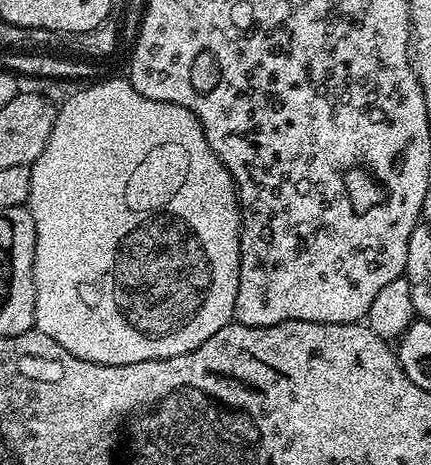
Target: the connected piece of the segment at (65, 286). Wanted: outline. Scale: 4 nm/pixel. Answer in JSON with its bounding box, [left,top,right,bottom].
[29,79,239,364]

